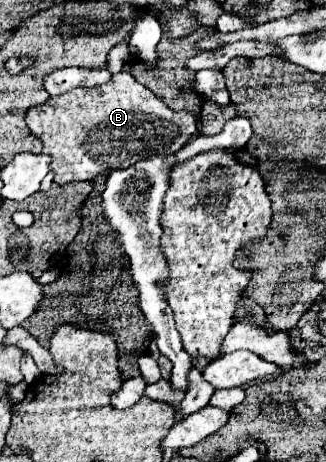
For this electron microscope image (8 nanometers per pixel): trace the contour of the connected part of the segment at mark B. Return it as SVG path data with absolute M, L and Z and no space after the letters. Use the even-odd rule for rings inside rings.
M128 71L112 75L108 85L114 85L108 89L108 93L106 85L98 89L76 89L58 97L50 97L44 105L36 105L26 111L26 123L30 131L42 139L44 153L52 157L50 169L54 171L54 181L58 185L70 181L92 181L96 175L108 177L114 169L126 169L144 157L152 157L158 153L176 153L198 131L192 113L168 109L164 101L160 101L148 87L138 83Z

